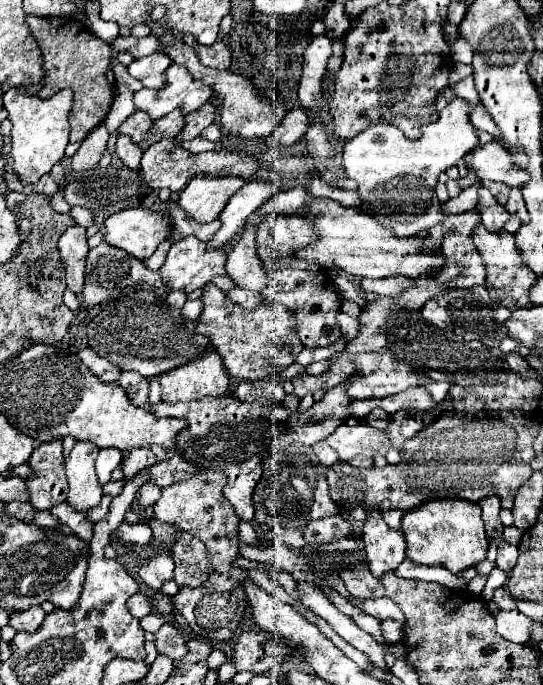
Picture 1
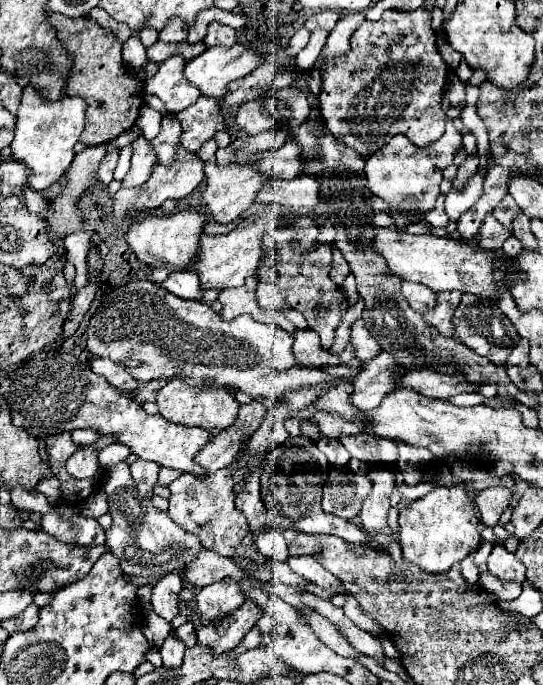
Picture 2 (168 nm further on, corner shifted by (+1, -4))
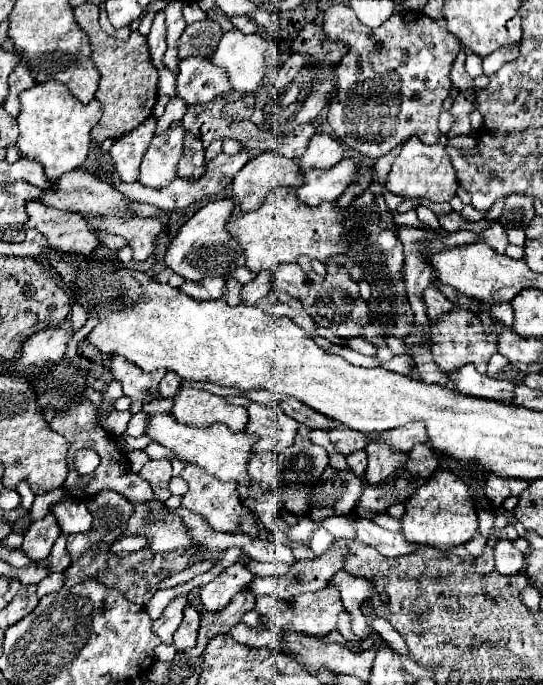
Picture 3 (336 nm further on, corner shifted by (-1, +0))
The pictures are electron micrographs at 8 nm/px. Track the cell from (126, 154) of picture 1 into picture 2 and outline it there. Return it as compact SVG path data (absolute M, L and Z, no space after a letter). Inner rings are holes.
M145 138L135 140L131 146L133 146L133 158L131 158L131 170L123 178L123 186L125 188L143 186L147 182L147 178L151 176L153 166L157 164L155 150L151 152L151 144Z

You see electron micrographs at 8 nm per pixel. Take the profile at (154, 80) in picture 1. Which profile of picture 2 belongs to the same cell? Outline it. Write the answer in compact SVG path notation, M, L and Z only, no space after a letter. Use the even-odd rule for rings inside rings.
M179 56L167 58L165 62L161 62L159 72L153 78L145 80L145 92L157 94L163 100L165 110L171 114L185 110L201 96L201 90L197 90L197 86L191 86L187 82L183 74L183 66L185 66L185 58Z

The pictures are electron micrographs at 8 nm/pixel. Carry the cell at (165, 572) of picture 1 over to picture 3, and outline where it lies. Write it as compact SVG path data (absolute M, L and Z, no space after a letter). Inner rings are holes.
M181 594L177 598L173 598L167 608L163 610L161 618L153 622L153 632L161 638L163 644L171 644L173 642L173 632L179 628L181 618L183 618L183 610L187 606L187 594Z

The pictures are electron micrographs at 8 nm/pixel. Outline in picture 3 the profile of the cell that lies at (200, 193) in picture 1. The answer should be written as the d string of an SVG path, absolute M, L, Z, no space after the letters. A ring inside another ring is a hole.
M267 150L237 172L233 178L233 200L241 212L253 212L261 206L265 194L297 184L301 184L301 172L295 160Z

